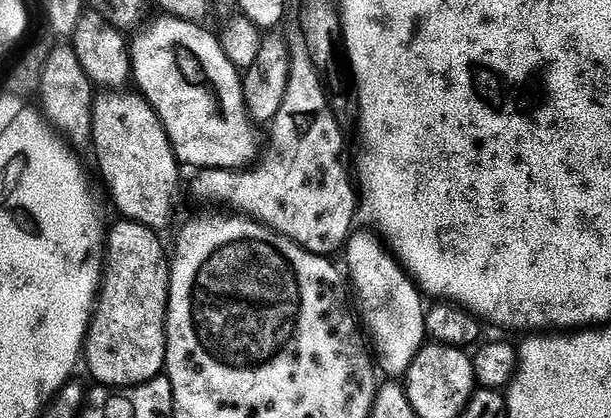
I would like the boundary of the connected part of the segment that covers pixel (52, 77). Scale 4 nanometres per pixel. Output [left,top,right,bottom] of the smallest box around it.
[38,46,95,144]

